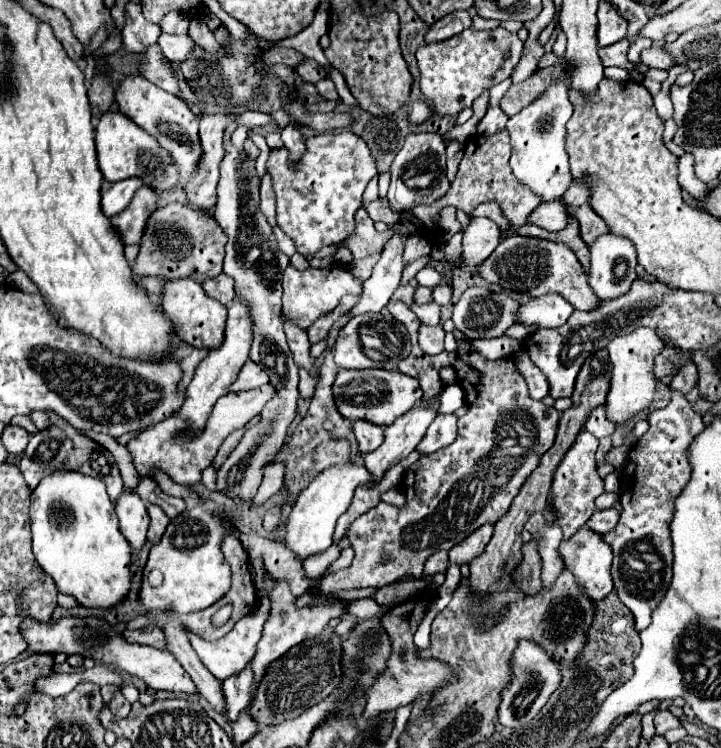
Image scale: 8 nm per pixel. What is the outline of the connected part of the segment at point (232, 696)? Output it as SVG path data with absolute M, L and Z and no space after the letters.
M250 664L236 676L224 680L224 694L226 694L226 708L230 722L234 722L236 716L244 710L244 706L248 706L252 698L252 688L254 688L254 672Z

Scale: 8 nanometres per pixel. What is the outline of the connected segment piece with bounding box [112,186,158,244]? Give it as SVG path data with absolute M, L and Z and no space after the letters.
M142 186L134 194L128 208L112 218L112 224L122 234L124 244L138 244L142 240L144 230L146 230L146 222L158 206L156 200L158 200L156 190L150 186Z

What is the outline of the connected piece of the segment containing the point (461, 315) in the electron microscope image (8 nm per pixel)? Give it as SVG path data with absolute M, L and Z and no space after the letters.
M474 286L474 288L468 288L462 294L462 298L456 302L452 320L454 320L456 328L460 332L464 332L470 340L496 338L496 336L502 336L508 326L512 326L512 320L516 316L518 306L520 306L518 302L514 302L510 296L506 296L502 292L492 292L484 286Z

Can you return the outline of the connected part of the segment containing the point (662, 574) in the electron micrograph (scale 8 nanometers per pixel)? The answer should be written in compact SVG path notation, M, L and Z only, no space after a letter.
M670 390L672 400L666 408L654 410L648 414L648 432L634 444L628 456L628 466L624 468L624 476L620 482L620 504L622 504L622 516L616 528L608 534L604 534L604 540L612 546L614 550L614 562L612 562L612 576L616 584L616 592L620 600L632 610L636 618L636 628L644 630L650 624L652 610L660 602L660 596L668 590L668 580L672 578L672 544L668 540L668 520L672 518L672 508L674 508L674 498L682 492L686 482L690 480L690 464L686 460L686 448L688 442L696 436L696 432L702 432L704 422L702 416L696 414L686 396L680 394L678 390Z

